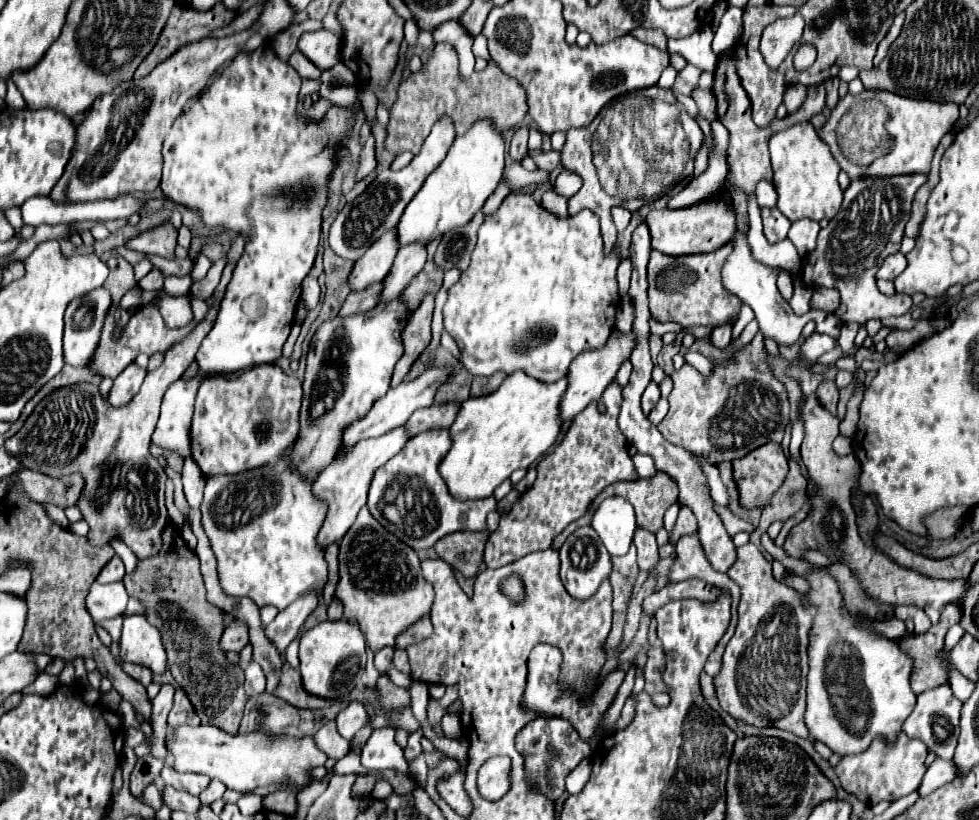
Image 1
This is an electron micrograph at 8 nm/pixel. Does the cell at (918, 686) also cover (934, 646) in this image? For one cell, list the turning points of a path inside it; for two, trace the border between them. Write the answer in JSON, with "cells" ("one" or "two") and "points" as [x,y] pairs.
{"cells":"one","points":[[925,666]]}

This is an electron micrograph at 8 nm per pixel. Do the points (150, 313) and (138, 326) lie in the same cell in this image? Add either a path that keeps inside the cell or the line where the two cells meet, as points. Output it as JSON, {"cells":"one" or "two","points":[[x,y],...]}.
{"cells":"one","points":[[144,320]]}

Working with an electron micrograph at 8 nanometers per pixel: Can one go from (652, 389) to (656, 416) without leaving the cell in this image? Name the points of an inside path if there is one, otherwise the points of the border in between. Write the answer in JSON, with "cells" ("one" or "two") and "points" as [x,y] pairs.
{"cells":"two","points":[[646,415],[650,415],[651,410],[653,410],[653,408],[657,405],[657,402],[660,400],[661,397]]}

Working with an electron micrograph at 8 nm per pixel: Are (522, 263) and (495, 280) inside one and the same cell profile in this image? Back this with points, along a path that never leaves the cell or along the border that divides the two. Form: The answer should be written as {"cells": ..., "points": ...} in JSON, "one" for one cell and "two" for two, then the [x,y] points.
{"cells":"one","points":[[509,274]]}

